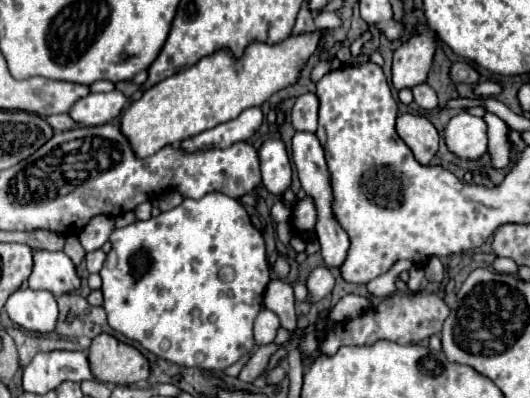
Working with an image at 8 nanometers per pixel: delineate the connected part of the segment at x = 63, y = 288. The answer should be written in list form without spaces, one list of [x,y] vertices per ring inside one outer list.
[[[36,251],[28,285],[30,289],[46,289],[58,297],[80,289],[80,277],[76,265],[64,251]]]

